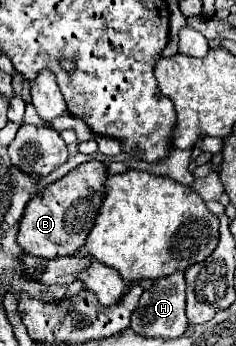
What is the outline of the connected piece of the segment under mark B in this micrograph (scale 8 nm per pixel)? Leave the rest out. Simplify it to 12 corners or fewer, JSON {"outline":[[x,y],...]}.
{"outline":[[93,159],[27,203],[17,243],[43,259],[83,247],[105,197]]}

